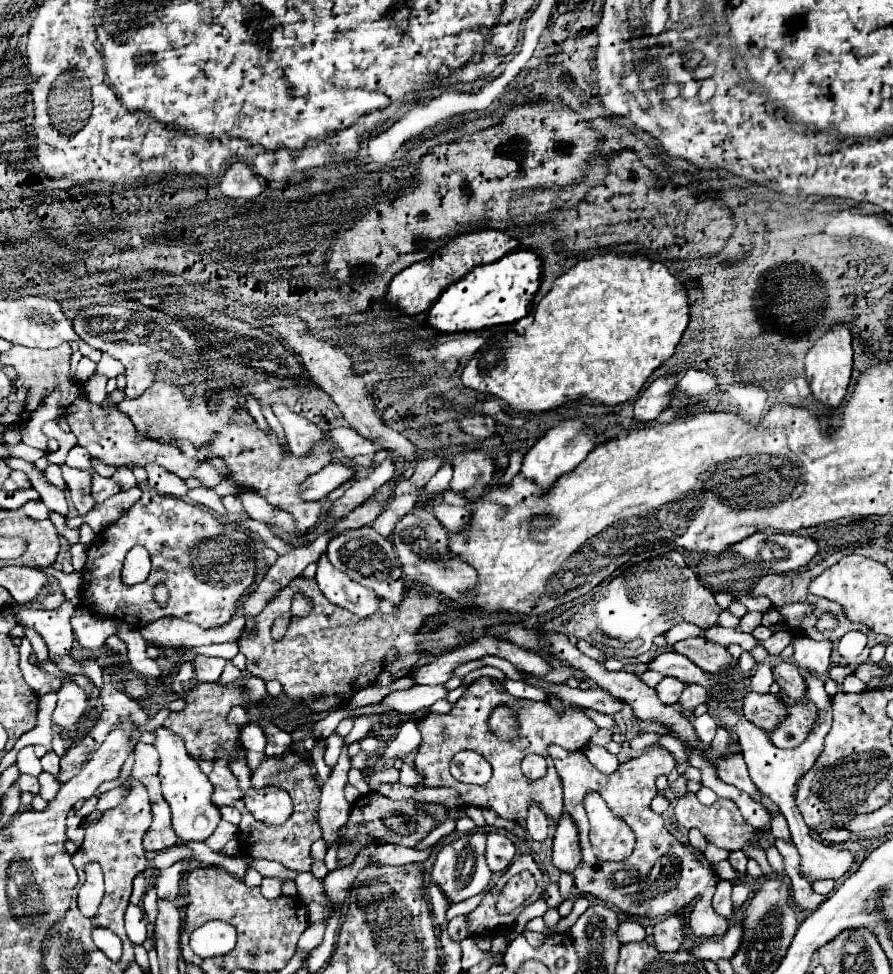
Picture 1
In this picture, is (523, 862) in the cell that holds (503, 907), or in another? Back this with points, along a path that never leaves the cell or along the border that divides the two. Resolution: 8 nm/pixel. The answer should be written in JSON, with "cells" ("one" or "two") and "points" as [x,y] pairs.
{"cells":"two","points":[[502,888],[512,876],[525,871],[530,871],[535,876],[537,888]]}

